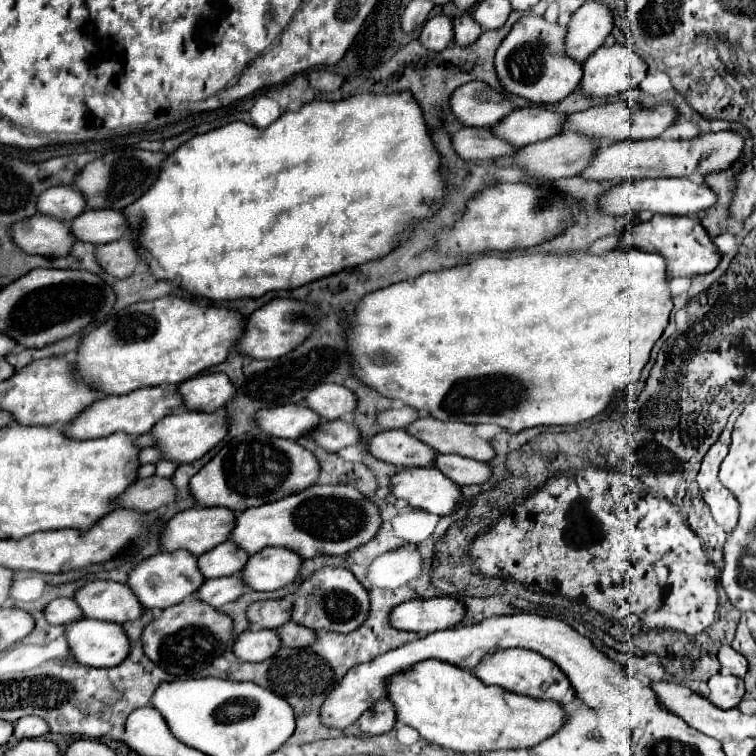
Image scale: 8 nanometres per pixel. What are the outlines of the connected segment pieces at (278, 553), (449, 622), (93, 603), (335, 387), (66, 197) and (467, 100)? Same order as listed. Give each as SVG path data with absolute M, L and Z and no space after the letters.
M267 548L249 558L241 576L251 590L273 592L295 582L301 570L301 562L301 556L293 550Z
M453 596L409 600L399 604L391 614L391 624L399 630L429 634L435 630L455 628L463 624L467 608Z
M97 580L83 586L73 596L83 614L87 618L125 624L141 618L145 608L139 604L135 594L129 590L127 584L111 582L111 580Z
M323 384L307 394L305 404L311 406L325 420L339 420L355 412L357 398L355 394L341 384Z
M75 186L49 188L37 200L37 212L51 214L63 222L75 220L85 210L87 210L87 200Z
M467 82L453 92L451 110L465 126L491 128L499 124L509 112L513 112L515 104L485 82Z

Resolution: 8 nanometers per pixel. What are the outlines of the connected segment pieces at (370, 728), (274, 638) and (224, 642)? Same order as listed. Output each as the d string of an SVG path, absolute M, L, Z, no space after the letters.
M379 700L373 708L363 712L361 718L357 720L359 728L365 734L371 734L371 736L377 736L377 734L393 730L395 722L397 722L395 706L391 702L387 702L387 700Z
M245 630L233 644L233 652L243 662L263 662L281 648L277 630Z
M191 596L181 604L165 608L161 616L143 630L143 650L151 662L173 676L199 676L203 668L225 652L233 644L233 618L211 608L199 598Z

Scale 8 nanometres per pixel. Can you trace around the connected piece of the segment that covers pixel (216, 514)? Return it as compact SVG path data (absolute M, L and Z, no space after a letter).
M219 506L191 508L191 510L183 510L183 514L175 514L167 522L167 526L161 534L161 546L167 552L173 552L173 550L181 548L181 550L189 550L195 556L201 556L201 554L213 550L215 546L227 542L233 528L235 528L235 514L229 508L219 508Z

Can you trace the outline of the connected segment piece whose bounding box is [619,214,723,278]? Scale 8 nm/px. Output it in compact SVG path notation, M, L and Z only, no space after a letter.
M655 214L649 222L641 222L635 228L625 230L619 248L637 248L647 252L657 252L667 258L667 270L671 278L675 276L695 276L711 272L719 266L723 254L715 248L713 238L701 226L697 216L663 216Z

